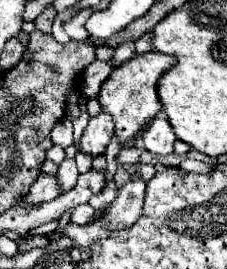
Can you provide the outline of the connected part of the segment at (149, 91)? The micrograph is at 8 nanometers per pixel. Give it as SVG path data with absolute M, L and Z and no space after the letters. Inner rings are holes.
M152 50L146 54L138 54L132 60L126 60L120 68L114 68L108 80L102 84L98 94L102 112L114 118L116 136L124 146L128 146L132 138L146 126L146 122L150 122L162 110L162 102L158 100L158 92L156 92L158 80L166 74L166 70L172 68L172 64L174 64L174 56L166 56L162 52Z

